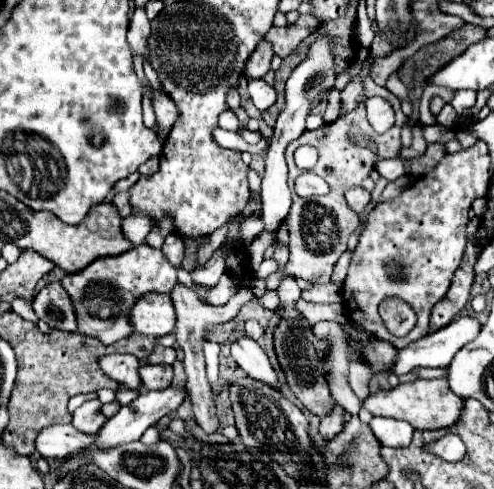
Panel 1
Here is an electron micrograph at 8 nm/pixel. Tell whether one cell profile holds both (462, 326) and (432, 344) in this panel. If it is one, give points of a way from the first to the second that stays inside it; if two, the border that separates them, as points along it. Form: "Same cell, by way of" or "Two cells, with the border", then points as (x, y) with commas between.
Same cell, by way of (446, 335)

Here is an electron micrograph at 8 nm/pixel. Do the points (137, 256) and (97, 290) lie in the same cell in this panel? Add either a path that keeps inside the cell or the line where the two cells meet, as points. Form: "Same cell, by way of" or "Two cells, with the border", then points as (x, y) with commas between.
Same cell, by way of (117, 270)

